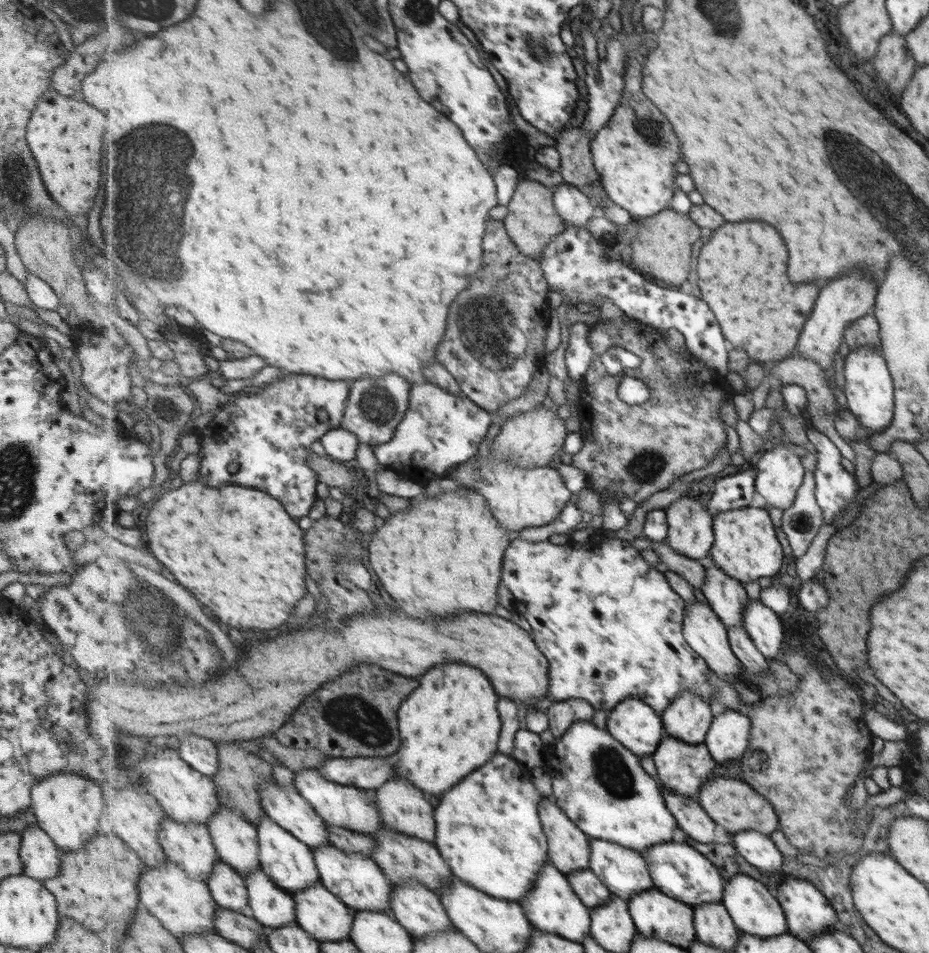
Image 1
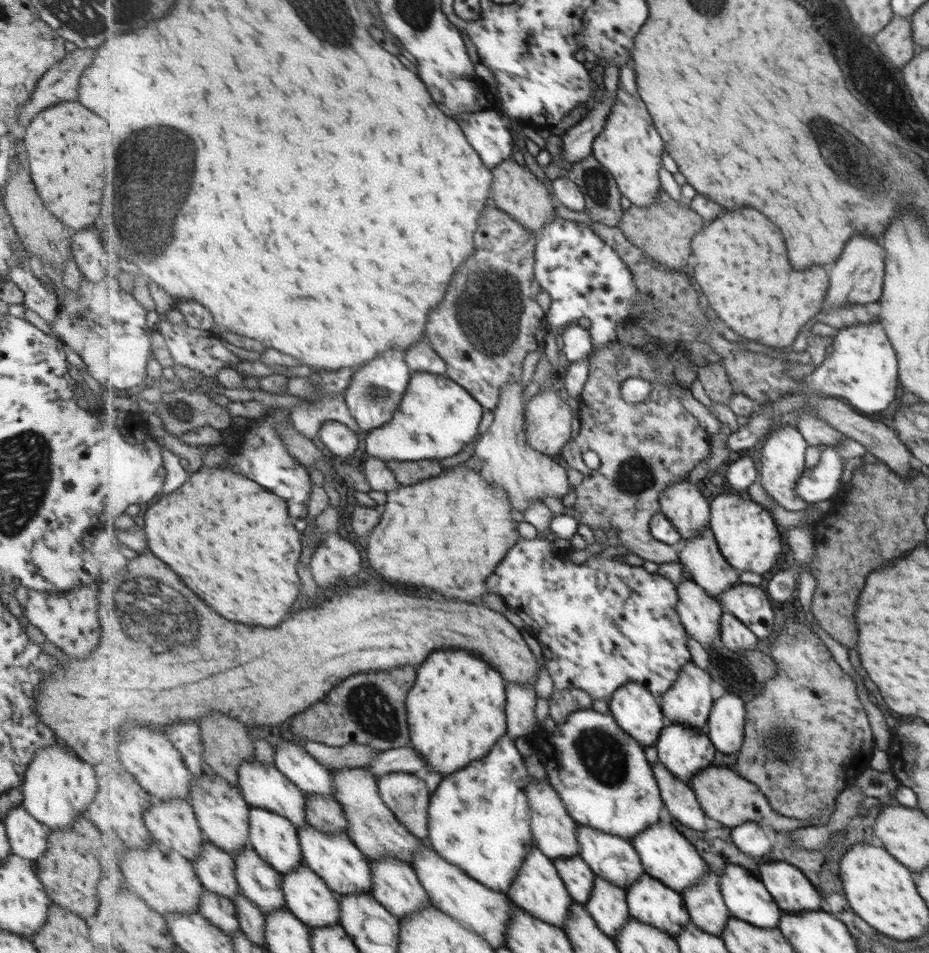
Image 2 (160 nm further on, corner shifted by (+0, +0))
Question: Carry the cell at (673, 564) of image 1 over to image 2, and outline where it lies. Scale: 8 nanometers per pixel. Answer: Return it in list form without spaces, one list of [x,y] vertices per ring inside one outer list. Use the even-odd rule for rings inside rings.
[[[614,340],[606,346],[602,346],[602,348],[595,349],[595,353],[593,356],[596,357],[596,361],[594,361],[594,366],[590,370],[590,375],[588,381],[585,383],[583,392],[581,394],[580,403],[581,406],[579,407],[578,413],[579,418],[581,420],[580,423],[580,431],[578,435],[567,444],[564,450],[560,454],[560,460],[563,463],[570,465],[571,468],[579,471],[583,474],[583,479],[580,485],[575,487],[576,492],[576,501],[573,505],[573,509],[579,512],[580,514],[580,524],[586,524],[591,530],[597,528],[603,528],[604,532],[609,532],[609,530],[617,530],[618,531],[618,538],[623,543],[624,547],[629,549],[631,553],[643,558],[644,560],[653,561],[658,563],[670,563],[670,562],[680,562],[680,547],[671,546],[669,544],[665,544],[660,540],[657,540],[652,535],[651,529],[651,522],[652,518],[661,511],[661,503],[660,503],[660,496],[661,493],[665,492],[666,488],[673,483],[679,482],[684,478],[687,479],[687,476],[697,468],[697,464],[699,462],[703,462],[705,458],[709,458],[712,454],[712,435],[708,433],[707,428],[703,427],[703,424],[700,423],[700,420],[697,420],[696,416],[693,416],[693,413],[689,413],[689,410],[685,409],[685,405],[683,400],[680,399],[680,396],[675,396],[668,388],[667,384],[664,384],[660,380],[660,372],[656,369],[656,360],[652,358],[648,352],[644,352],[643,347],[637,347],[630,345],[626,342],[619,342]],[[628,378],[644,378],[648,380],[653,380],[653,390],[649,393],[649,396],[640,403],[628,403],[623,398],[622,393],[622,383],[623,381],[627,380]],[[587,450],[592,450],[595,452],[600,458],[600,466],[598,469],[591,469],[587,464],[585,464],[585,460],[583,460],[583,454],[587,452]]]

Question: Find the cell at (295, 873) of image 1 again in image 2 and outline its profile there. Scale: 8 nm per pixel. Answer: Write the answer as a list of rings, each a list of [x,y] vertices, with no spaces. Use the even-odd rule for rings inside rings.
[[[250,807],[250,844],[275,870],[283,876],[305,865],[300,833],[289,817],[266,808]]]

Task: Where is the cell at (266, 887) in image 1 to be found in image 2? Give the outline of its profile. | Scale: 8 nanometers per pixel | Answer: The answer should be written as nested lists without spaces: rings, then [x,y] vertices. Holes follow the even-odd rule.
[[[252,846],[237,851],[234,859],[240,891],[247,898],[261,908],[264,914],[287,909],[282,888],[283,874],[261,858]]]

